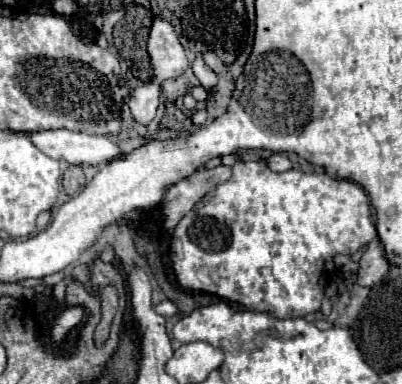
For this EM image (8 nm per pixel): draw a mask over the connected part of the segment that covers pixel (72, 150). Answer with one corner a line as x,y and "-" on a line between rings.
49,130
49,132
19,132
29,138
39,150
67,164
99,164
103,160
121,158
123,150
105,136
89,136
85,132

